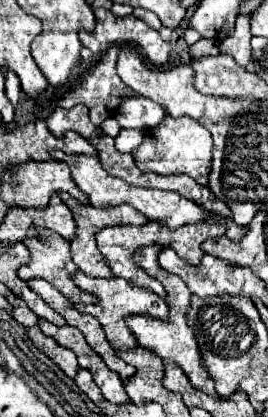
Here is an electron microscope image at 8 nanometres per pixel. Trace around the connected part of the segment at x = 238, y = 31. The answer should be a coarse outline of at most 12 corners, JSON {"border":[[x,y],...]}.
{"border":[[237,16],[235,32],[221,42],[221,54],[237,64],[251,60],[249,16]]}

